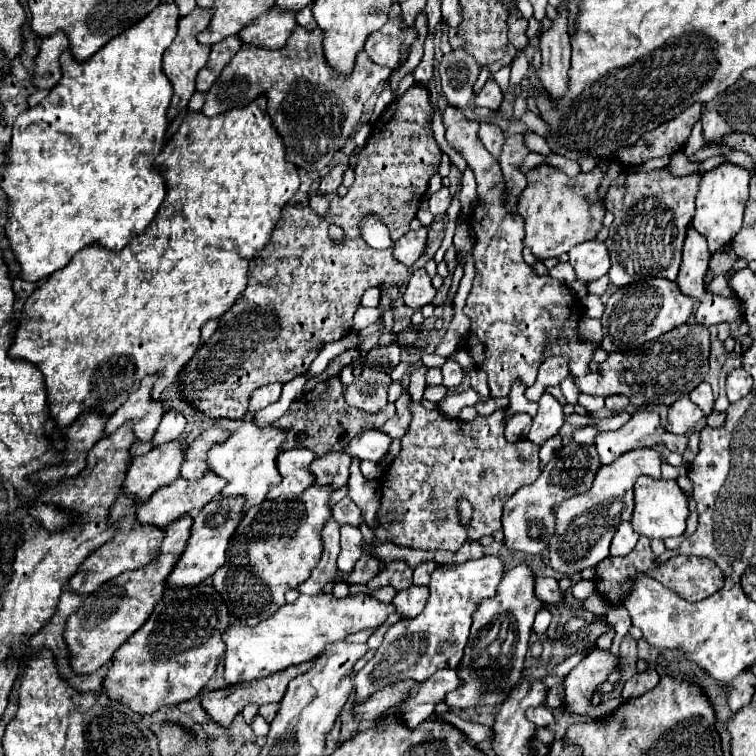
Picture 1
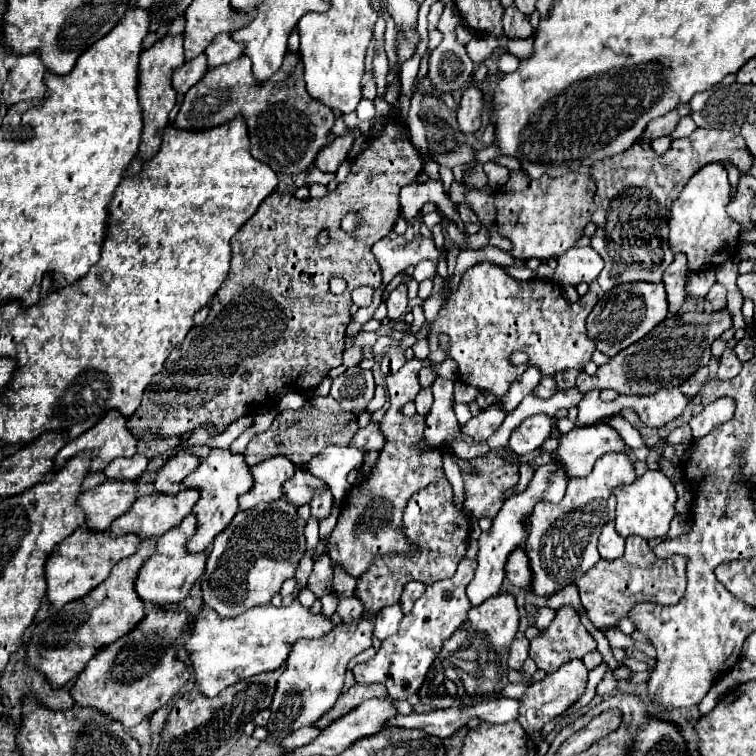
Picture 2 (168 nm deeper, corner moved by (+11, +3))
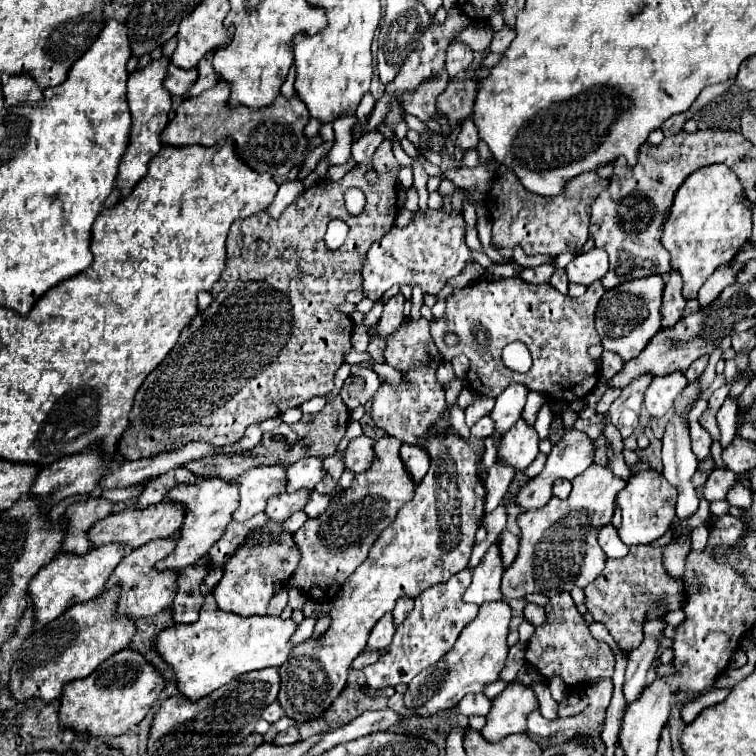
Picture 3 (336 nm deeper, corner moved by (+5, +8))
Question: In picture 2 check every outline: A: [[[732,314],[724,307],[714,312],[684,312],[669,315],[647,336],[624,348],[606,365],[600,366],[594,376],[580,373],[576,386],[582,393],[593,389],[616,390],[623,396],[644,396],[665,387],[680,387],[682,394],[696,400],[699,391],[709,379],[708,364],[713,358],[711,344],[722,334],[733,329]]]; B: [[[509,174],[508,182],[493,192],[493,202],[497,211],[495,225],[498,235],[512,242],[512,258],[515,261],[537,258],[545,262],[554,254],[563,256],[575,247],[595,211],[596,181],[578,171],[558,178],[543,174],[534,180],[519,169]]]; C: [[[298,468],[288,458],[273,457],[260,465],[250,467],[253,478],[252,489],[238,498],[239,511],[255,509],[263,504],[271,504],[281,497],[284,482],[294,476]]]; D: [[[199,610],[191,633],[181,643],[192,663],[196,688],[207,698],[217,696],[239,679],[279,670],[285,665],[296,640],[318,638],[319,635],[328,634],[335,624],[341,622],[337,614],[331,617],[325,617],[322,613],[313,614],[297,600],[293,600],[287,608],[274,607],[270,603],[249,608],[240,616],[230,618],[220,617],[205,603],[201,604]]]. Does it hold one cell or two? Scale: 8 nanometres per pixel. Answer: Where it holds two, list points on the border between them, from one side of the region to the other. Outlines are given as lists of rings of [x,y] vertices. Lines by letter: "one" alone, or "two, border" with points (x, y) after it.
A: two, border (706, 367), (703, 366), (696, 369), (678, 386)
B: one
C: one
D: one

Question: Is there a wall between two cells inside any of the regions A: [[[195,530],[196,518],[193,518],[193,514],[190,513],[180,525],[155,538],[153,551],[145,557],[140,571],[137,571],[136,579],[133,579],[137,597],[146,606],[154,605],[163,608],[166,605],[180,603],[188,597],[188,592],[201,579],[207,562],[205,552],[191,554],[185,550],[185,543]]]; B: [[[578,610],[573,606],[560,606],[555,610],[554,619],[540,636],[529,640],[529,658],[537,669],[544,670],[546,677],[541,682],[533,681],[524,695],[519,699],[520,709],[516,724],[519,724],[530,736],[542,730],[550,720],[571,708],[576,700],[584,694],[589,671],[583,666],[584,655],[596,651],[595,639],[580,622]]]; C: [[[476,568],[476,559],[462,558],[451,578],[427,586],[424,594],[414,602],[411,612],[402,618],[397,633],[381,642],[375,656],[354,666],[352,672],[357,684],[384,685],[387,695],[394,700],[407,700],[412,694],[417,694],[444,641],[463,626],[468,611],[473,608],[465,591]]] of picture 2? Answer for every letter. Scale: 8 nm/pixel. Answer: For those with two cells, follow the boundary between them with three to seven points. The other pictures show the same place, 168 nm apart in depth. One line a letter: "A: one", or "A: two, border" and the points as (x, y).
A: one
B: two, border (581, 659), (566, 661), (558, 669), (546, 674)
C: one

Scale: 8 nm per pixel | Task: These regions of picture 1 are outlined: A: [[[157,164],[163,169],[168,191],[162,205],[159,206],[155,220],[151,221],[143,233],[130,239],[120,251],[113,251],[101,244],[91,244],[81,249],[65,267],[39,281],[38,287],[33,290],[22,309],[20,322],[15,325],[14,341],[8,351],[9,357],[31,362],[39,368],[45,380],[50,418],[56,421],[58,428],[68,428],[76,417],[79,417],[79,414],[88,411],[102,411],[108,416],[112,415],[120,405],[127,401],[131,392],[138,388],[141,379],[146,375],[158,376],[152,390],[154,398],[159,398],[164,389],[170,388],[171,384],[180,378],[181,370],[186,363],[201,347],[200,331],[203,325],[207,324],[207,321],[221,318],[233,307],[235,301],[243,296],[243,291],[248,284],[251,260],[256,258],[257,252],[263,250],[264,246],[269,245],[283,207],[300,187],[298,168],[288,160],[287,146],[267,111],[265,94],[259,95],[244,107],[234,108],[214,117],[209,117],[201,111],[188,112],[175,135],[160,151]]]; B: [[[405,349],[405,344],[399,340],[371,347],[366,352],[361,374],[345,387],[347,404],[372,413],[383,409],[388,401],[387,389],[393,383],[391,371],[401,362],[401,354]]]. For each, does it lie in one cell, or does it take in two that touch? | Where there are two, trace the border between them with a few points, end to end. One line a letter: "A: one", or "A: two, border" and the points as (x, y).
A: one
B: one

